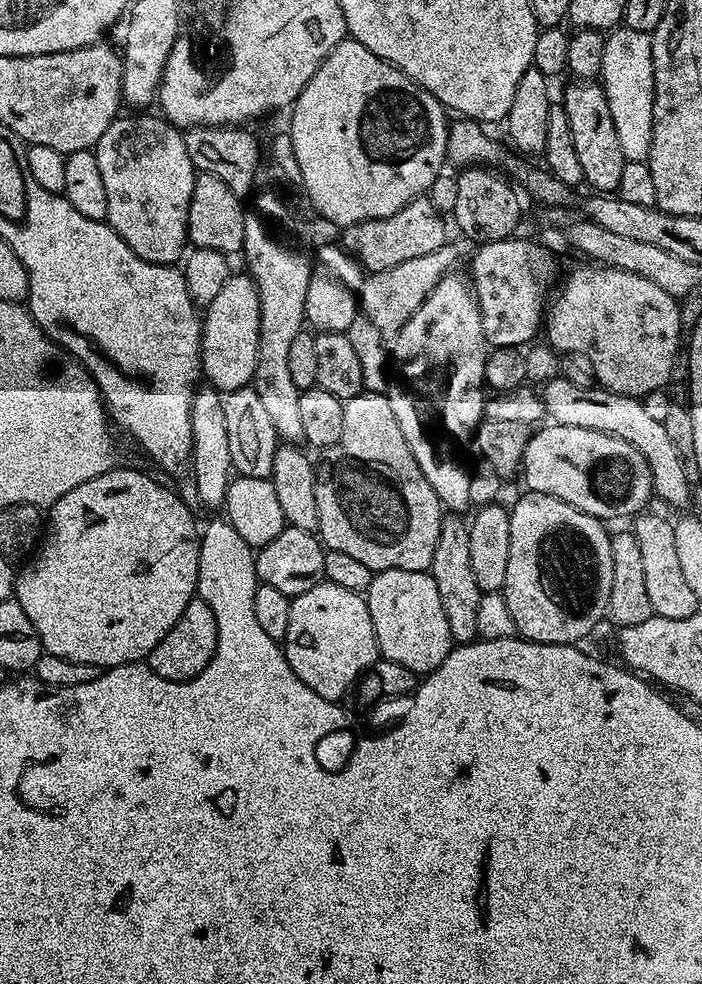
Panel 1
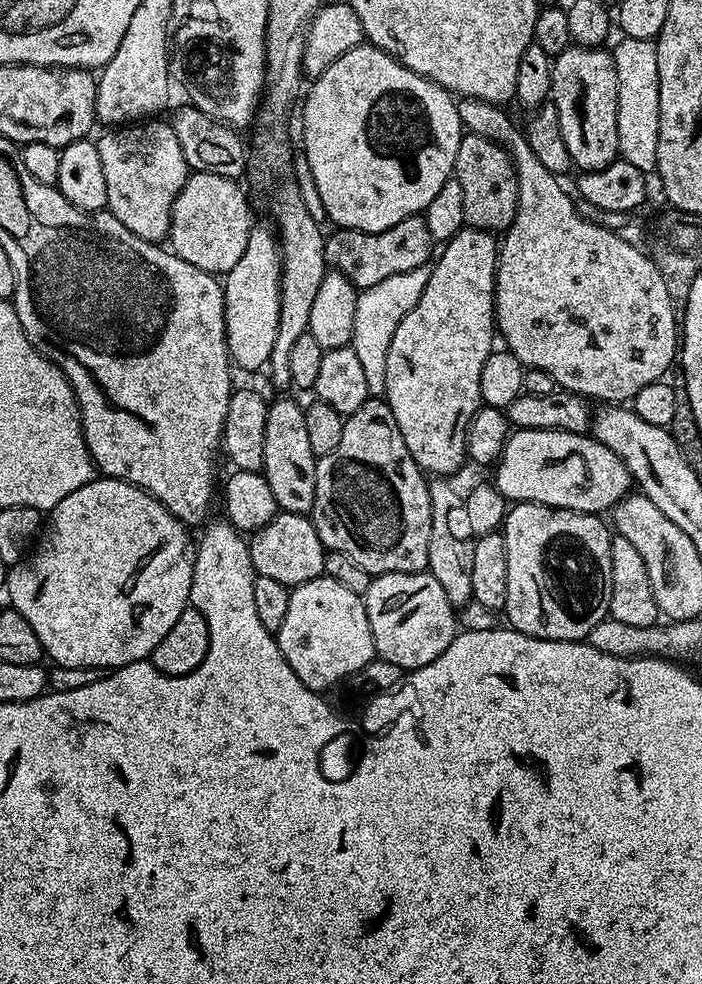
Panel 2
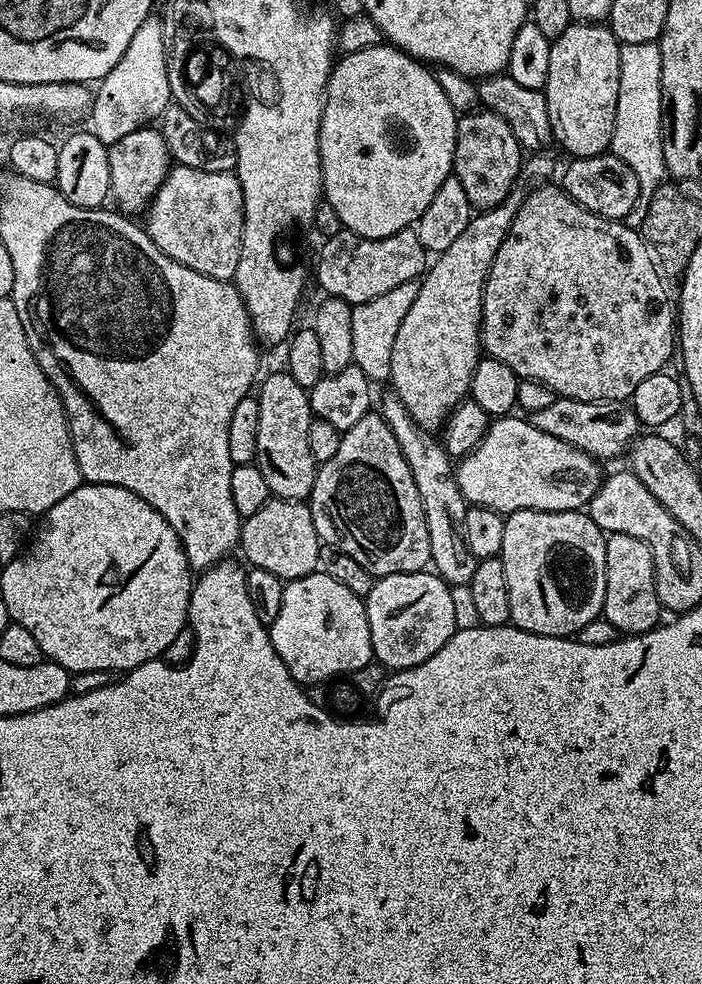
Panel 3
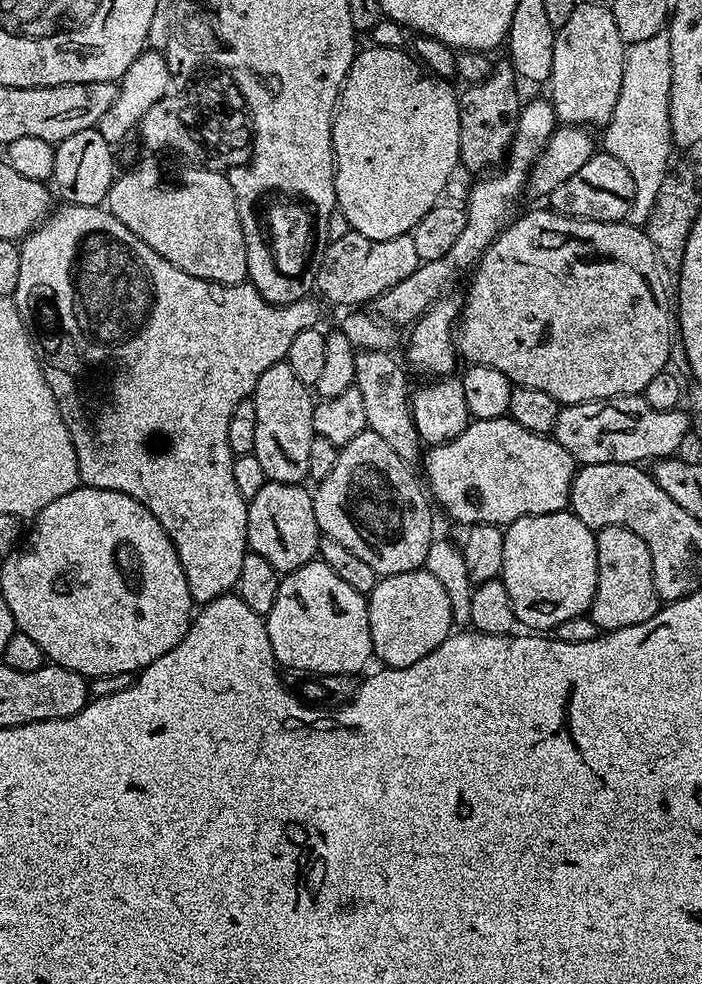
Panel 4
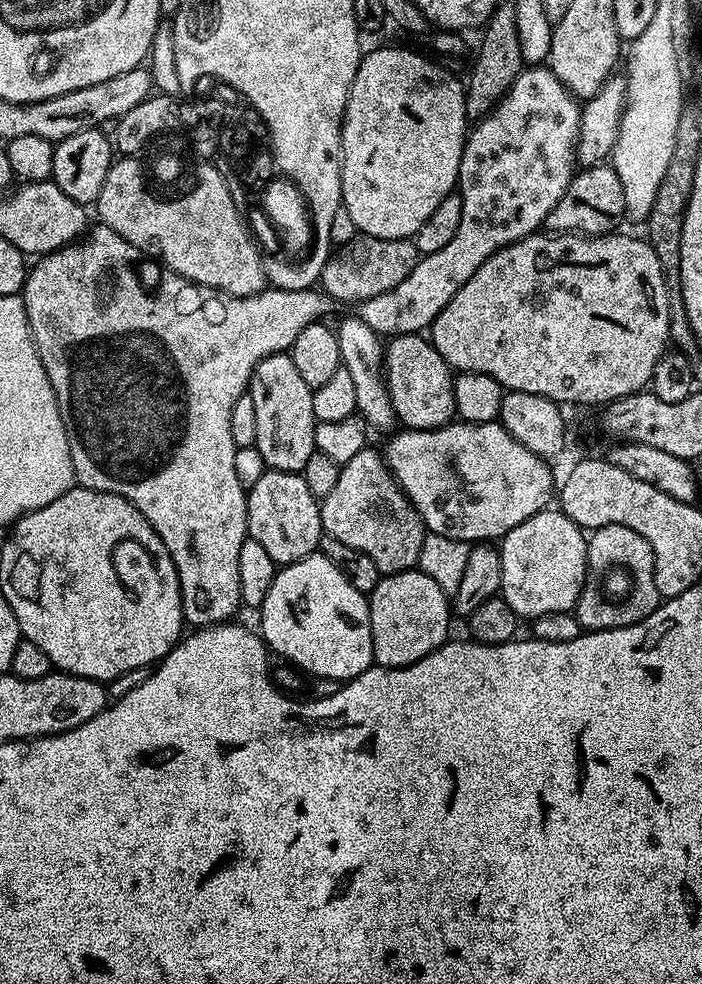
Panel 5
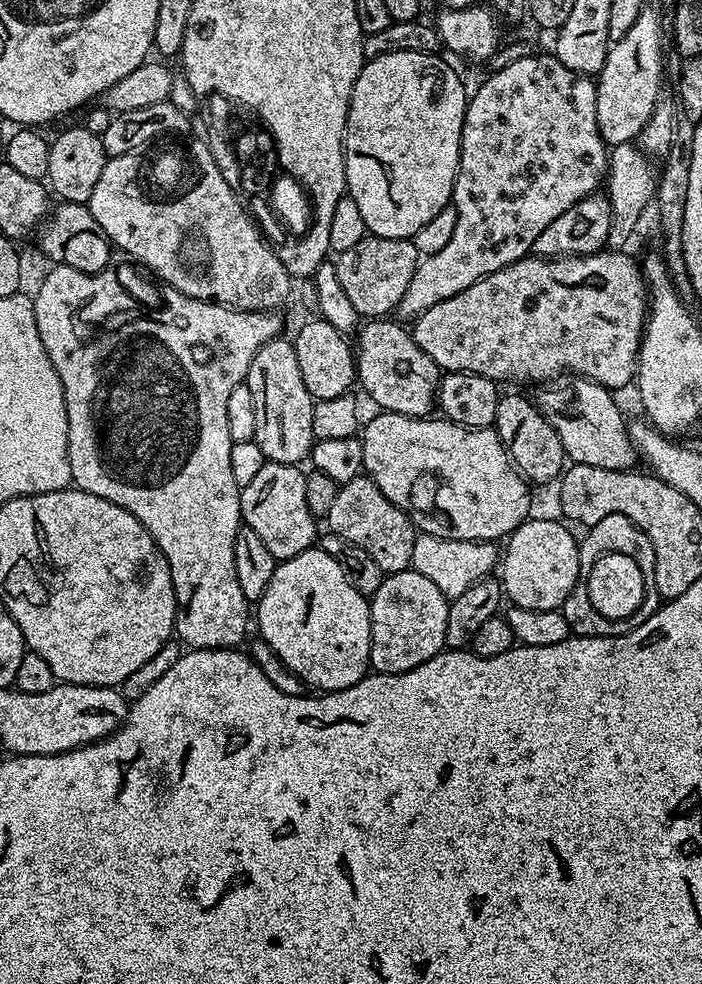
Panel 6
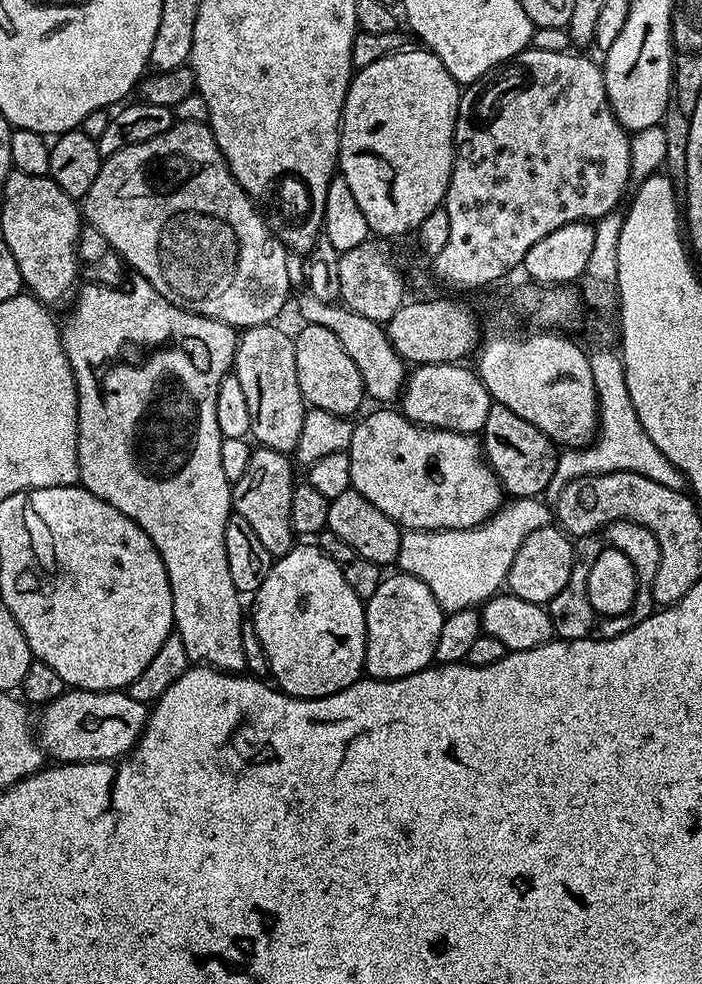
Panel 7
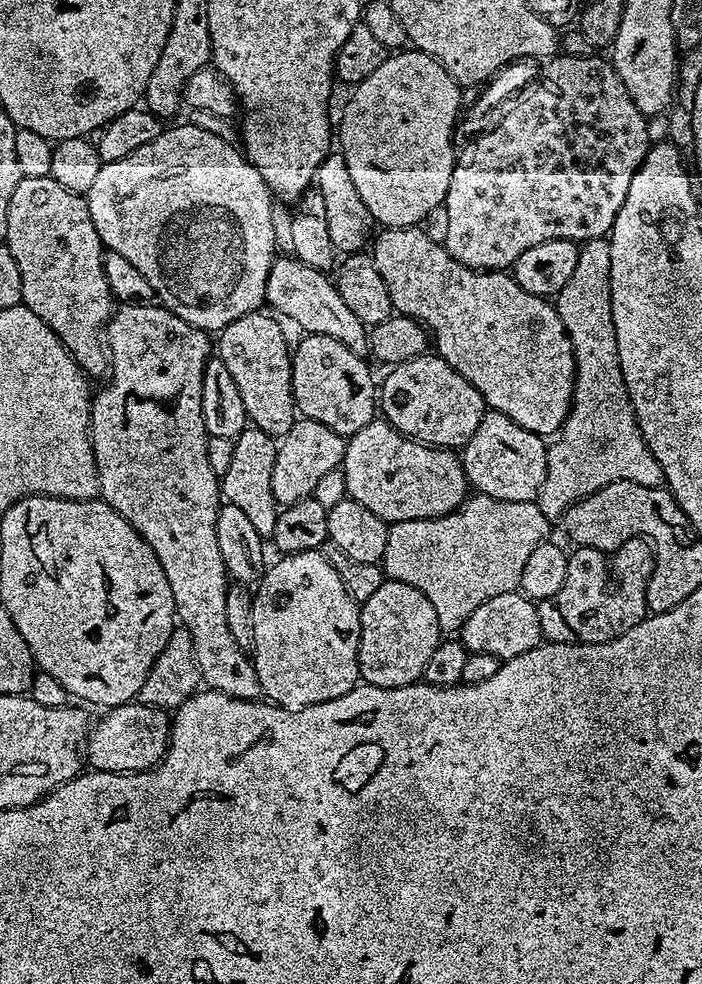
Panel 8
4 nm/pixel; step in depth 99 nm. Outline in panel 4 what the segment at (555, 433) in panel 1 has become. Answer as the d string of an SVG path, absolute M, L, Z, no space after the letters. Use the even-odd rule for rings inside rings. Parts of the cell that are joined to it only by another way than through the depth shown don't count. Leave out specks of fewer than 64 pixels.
M508 416L472 420L466 430L458 434L458 438L448 444L429 447L423 457L423 464L424 472L428 475L426 488L431 499L444 507L444 512L450 519L457 520L463 526L507 526L518 518L565 511L572 499L572 480L578 471L576 459L566 450L562 450L560 443L552 439L551 435L526 430L526 426L518 426L518 422Z

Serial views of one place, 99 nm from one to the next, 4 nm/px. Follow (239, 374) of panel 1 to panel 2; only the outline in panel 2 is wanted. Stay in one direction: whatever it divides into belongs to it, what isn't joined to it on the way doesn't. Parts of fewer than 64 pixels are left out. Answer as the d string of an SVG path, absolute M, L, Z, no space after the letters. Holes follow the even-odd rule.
M253 227L242 258L234 270L223 273L222 287L228 355L237 369L263 369L274 350L274 338L278 338L280 309L280 242L271 227Z

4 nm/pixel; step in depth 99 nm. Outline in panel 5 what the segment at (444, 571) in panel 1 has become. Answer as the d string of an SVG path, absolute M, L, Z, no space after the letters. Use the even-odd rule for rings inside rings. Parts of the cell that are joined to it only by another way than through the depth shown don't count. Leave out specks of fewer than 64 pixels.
M358 314L346 317L341 324L335 325L335 329L341 365L350 370L350 379L354 381L354 391L358 397L357 413L368 423L369 429L376 431L377 428L383 434L391 433L398 421L394 402L390 402L390 390L384 381L385 341L374 330L370 330L370 326L366 326Z

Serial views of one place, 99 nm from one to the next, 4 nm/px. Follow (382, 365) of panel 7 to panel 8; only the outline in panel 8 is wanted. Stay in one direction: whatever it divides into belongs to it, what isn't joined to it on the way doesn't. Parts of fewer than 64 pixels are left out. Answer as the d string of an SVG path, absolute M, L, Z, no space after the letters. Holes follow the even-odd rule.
M280 254L272 261L270 274L266 278L264 298L267 307L277 317L285 321L293 320L301 328L301 333L317 332L323 336L329 336L342 342L346 350L354 350L354 354L359 356L364 356L369 351L369 329L351 313L350 306L342 302L342 294L338 294L335 283L325 273L306 266L295 256Z

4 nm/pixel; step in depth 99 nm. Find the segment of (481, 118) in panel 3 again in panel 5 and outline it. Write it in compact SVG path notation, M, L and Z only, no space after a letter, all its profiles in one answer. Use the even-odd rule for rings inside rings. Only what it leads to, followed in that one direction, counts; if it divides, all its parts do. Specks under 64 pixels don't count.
M502 2L495 8L483 32L484 37L480 40L480 53L476 56L476 65L473 66L468 80L466 76L464 105L469 117L472 118L488 115L492 107L508 93L518 74L526 67L522 58L522 46L518 42L518 18L514 15L514 6L511 2Z

